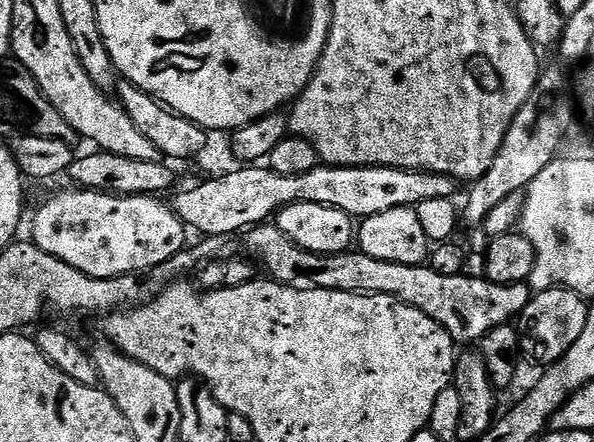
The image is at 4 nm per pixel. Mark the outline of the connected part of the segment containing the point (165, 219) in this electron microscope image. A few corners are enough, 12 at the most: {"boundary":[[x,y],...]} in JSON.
{"boundary":[[58,193],[32,240],[96,279],[187,244],[161,196]]}

